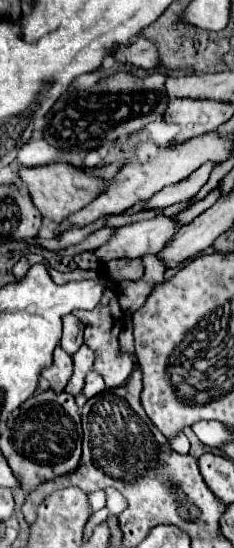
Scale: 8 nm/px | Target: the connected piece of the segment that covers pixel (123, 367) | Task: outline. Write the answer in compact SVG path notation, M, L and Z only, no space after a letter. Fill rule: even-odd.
M106 290L96 308L92 308L92 310L74 310L72 314L86 326L84 344L90 346L96 354L96 362L94 362L92 370L104 378L106 388L118 388L120 384L124 384L128 380L128 376L132 374L134 364L132 364L132 358L128 354L120 352L120 344L118 344L118 334L124 326L124 312L118 306L116 290Z

